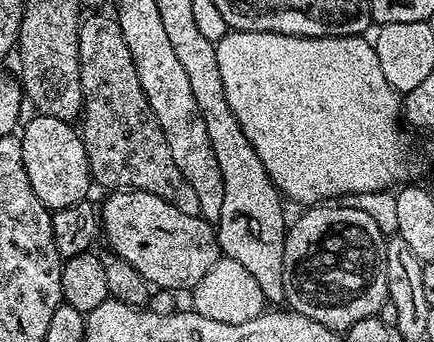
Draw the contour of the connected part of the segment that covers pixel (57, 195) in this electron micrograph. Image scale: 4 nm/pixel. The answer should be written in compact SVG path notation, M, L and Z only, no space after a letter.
M40 114L34 117L34 120L26 119L19 132L23 170L27 170L31 190L35 190L39 202L43 202L50 210L66 208L86 199L90 195L91 177L87 150L81 140L80 131L68 120Z

